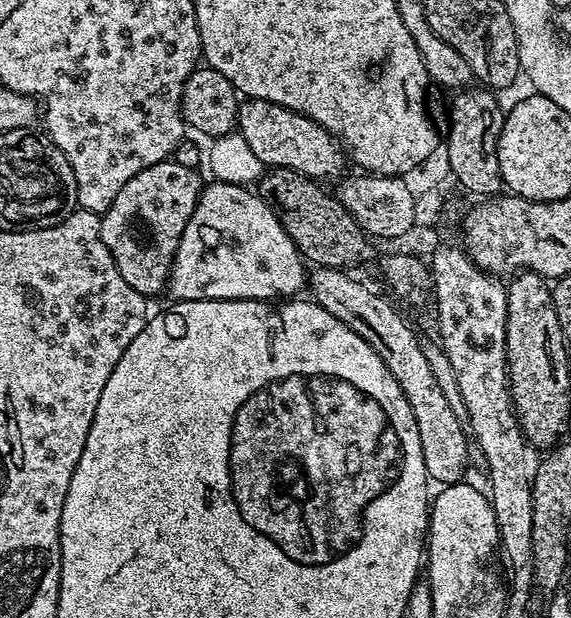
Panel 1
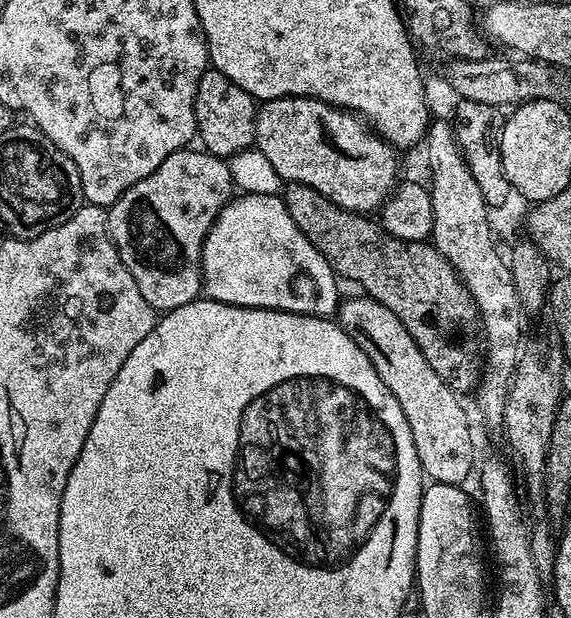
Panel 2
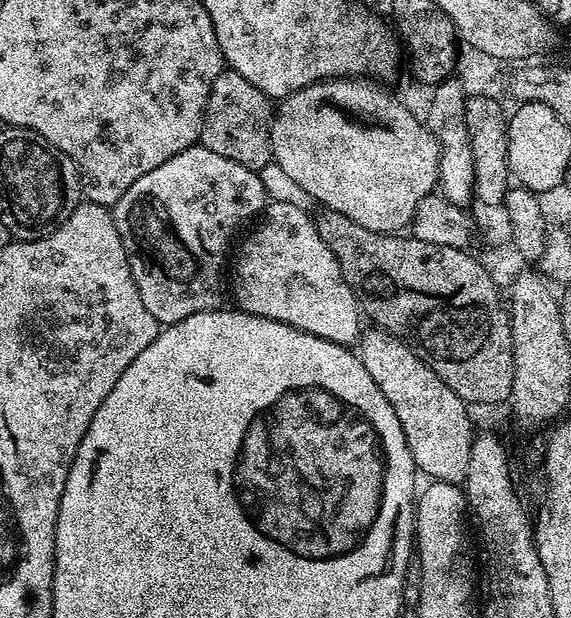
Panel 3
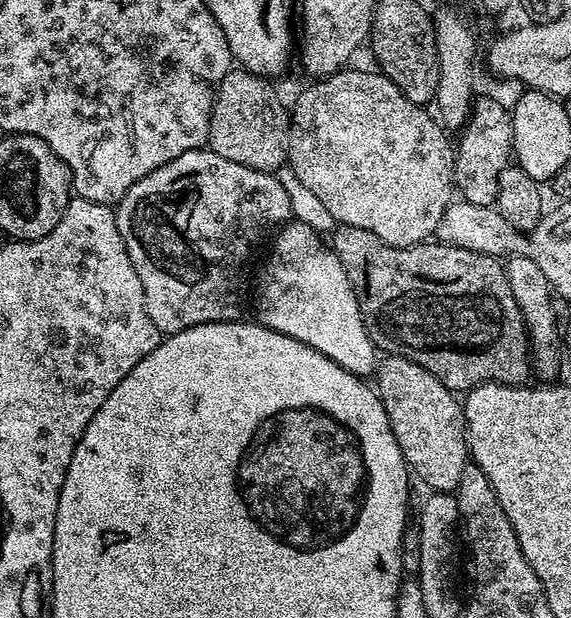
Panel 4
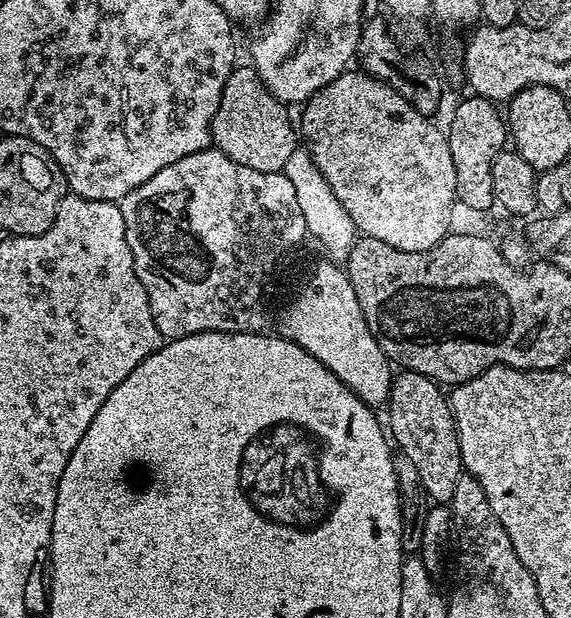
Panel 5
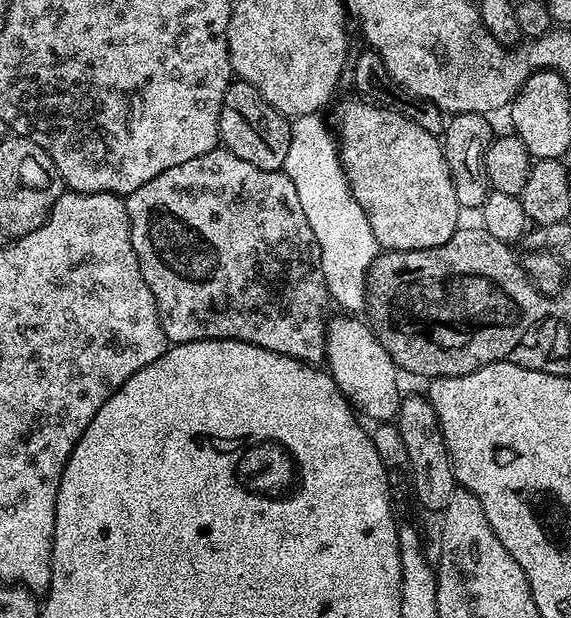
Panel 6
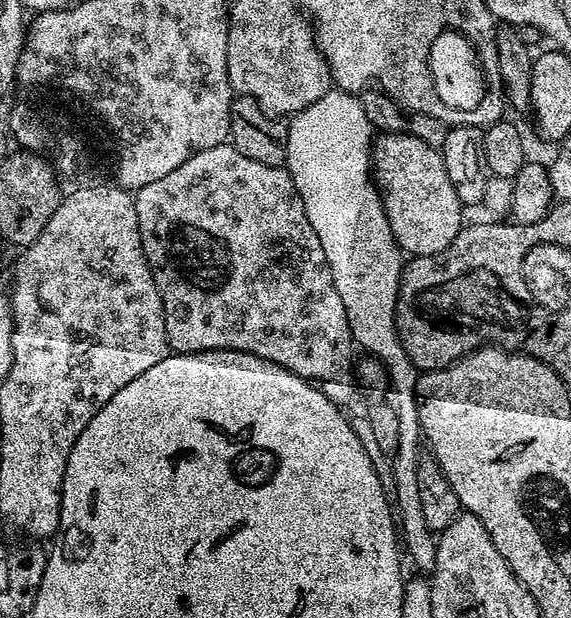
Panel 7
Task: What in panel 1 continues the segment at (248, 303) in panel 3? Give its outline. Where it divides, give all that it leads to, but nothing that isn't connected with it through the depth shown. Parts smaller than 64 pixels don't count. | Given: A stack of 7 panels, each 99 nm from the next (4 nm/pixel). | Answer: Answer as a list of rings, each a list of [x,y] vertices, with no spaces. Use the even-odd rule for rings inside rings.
[[[205,183],[190,222],[182,230],[168,275],[167,295],[178,300],[266,300],[292,298],[305,291],[310,280],[306,261],[282,226],[276,211],[251,187],[243,184]]]

